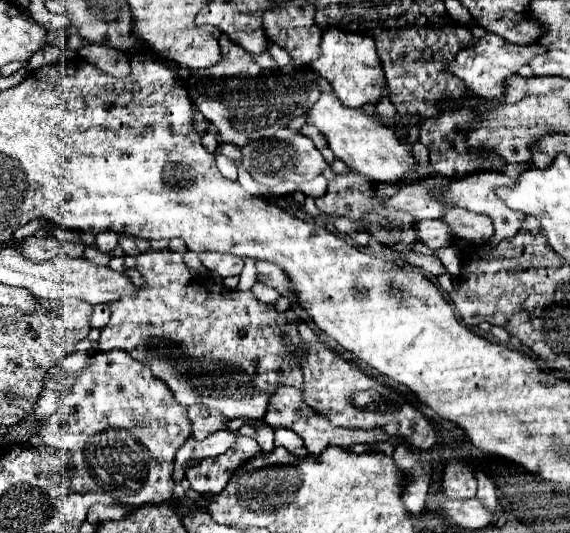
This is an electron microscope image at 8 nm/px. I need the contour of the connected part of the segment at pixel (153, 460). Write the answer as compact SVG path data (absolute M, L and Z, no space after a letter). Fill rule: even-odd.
M112 350L108 354L98 352L92 366L72 376L76 380L74 388L62 394L60 412L42 420L38 436L46 446L54 450L64 448L72 452L72 466L76 468L76 490L78 486L88 488L88 482L92 482L92 472L136 468L140 506L168 502L174 488L174 454L192 434L188 410L174 400L168 386L164 386L166 390L162 390L162 384L166 382L154 378L148 366L144 366L124 350ZM152 498L160 502L150 502Z

